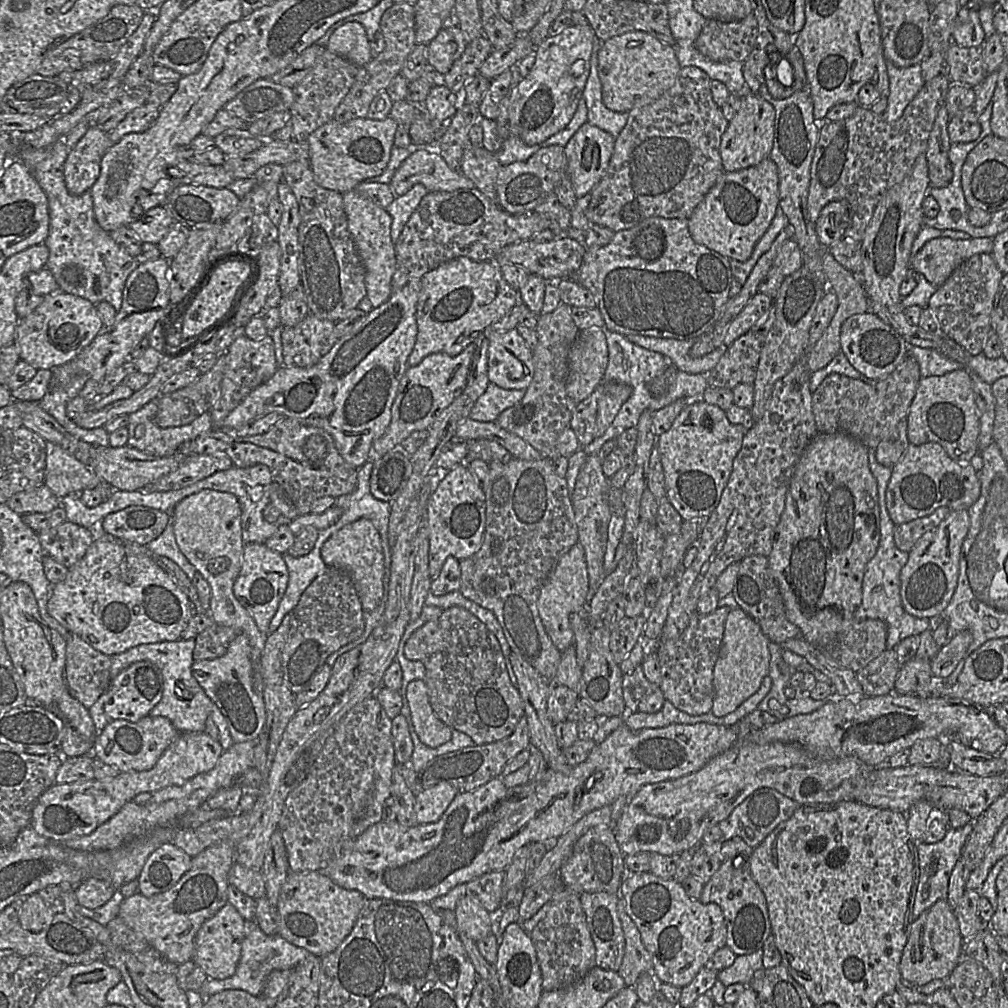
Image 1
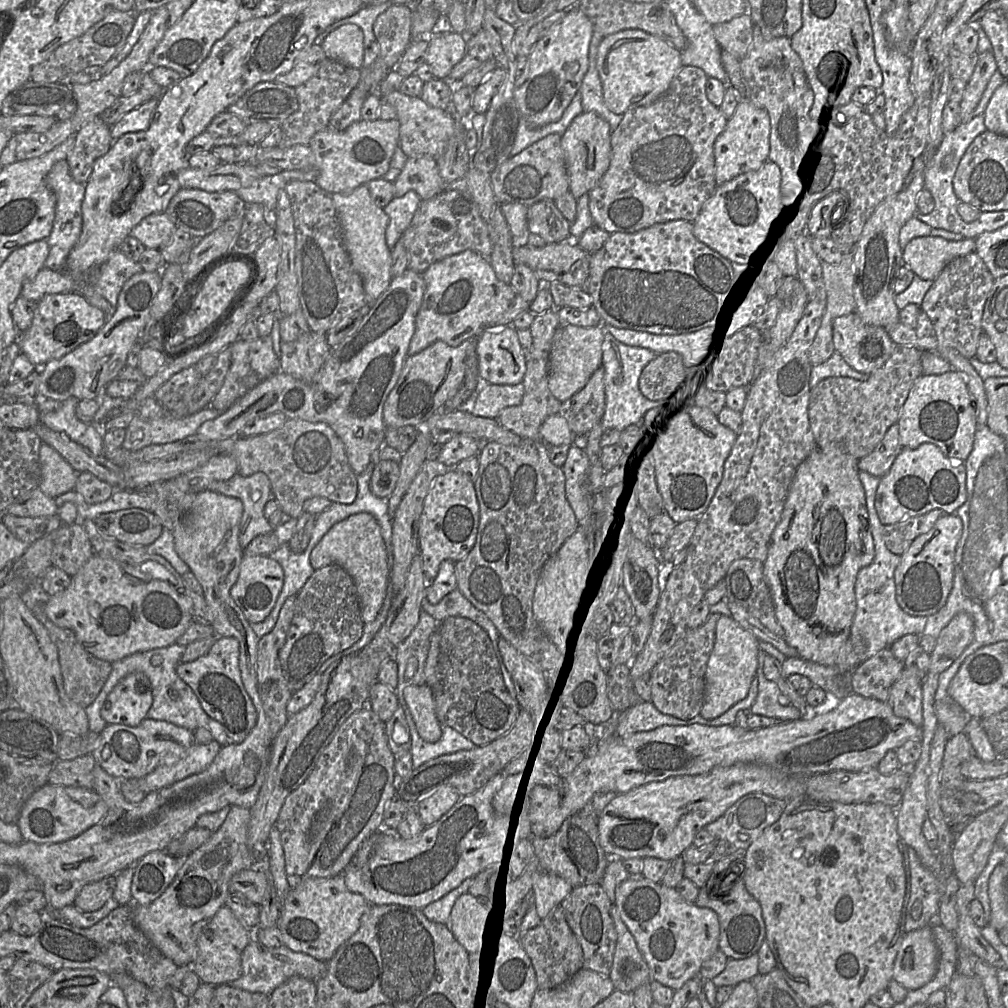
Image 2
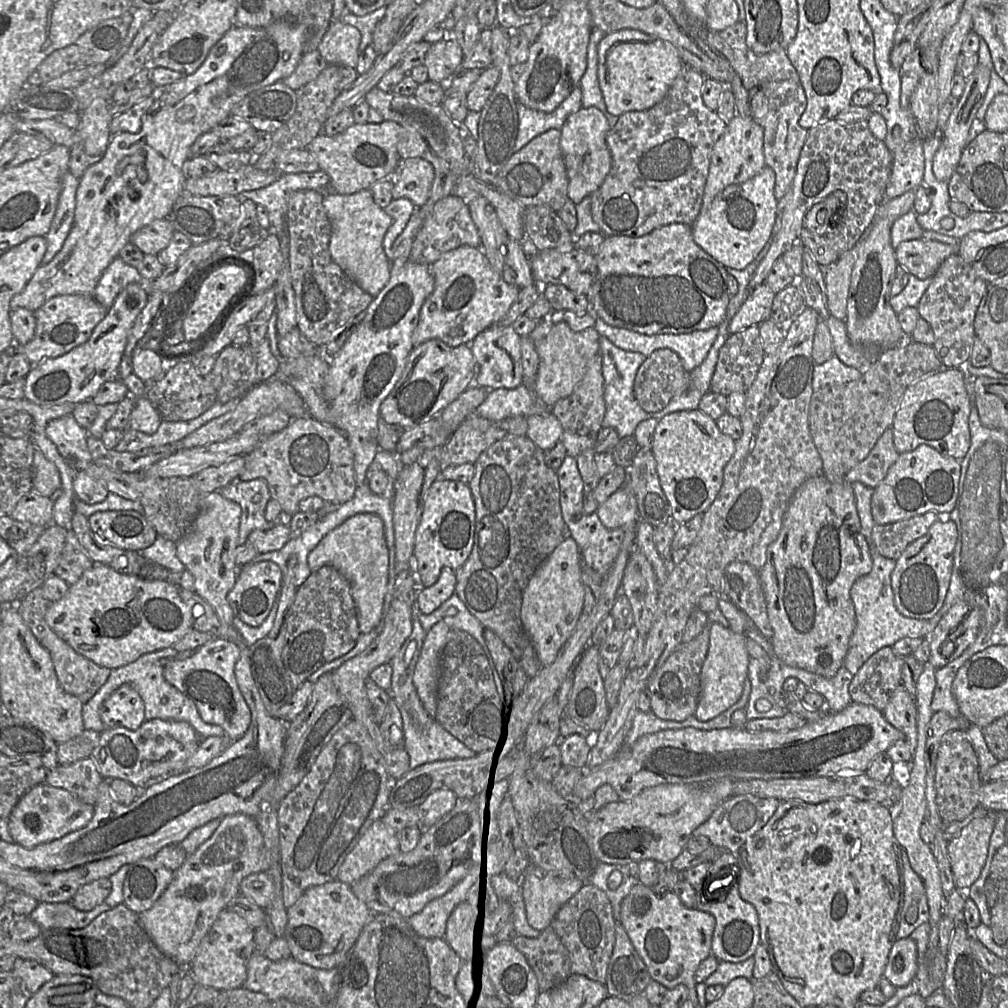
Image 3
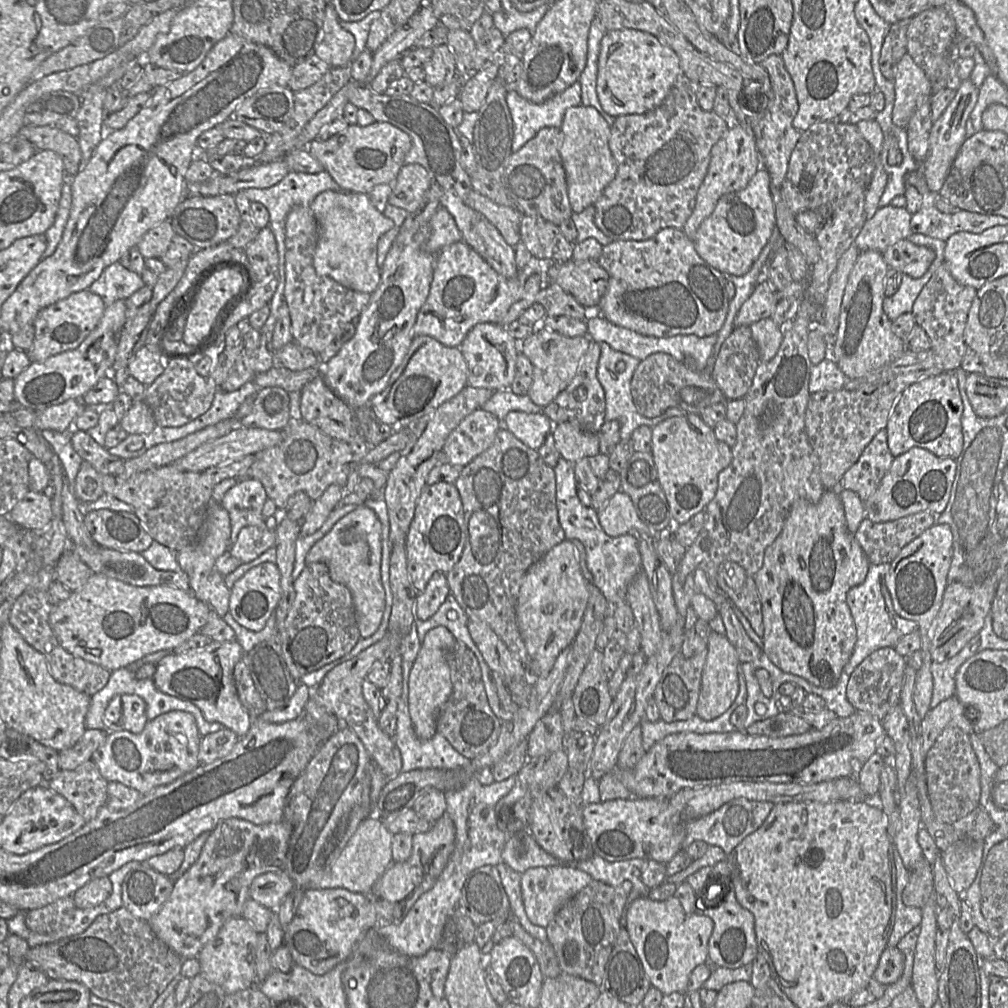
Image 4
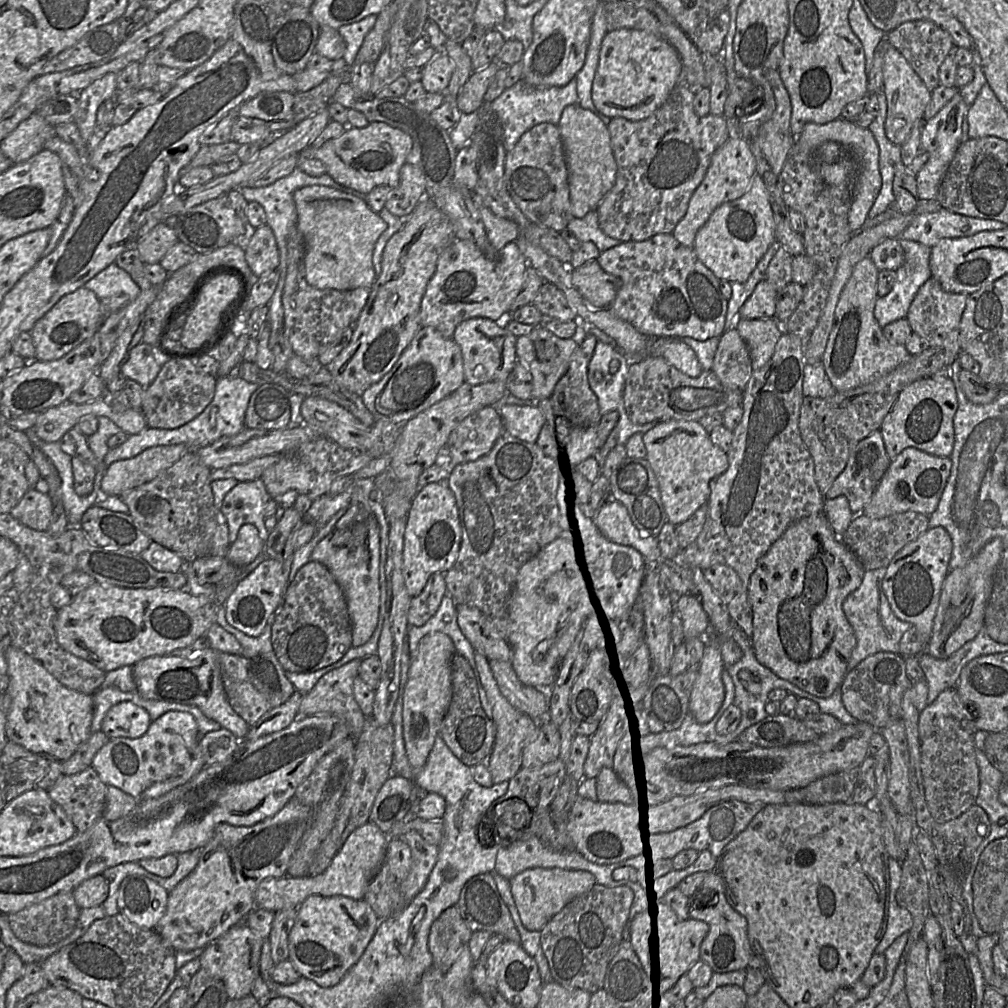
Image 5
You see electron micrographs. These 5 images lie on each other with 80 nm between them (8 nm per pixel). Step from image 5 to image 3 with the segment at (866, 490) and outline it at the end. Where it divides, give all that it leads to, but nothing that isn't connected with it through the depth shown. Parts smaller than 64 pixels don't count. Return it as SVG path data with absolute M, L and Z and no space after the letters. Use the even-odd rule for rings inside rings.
M887 428L864 460L850 469L844 480L850 484L861 482L874 489L885 478L899 456L893 443L893 431Z

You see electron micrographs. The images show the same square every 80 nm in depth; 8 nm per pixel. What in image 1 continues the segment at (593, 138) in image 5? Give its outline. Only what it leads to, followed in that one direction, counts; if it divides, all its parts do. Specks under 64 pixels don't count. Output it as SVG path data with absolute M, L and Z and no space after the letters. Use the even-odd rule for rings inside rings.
M586 122L563 147L567 174L577 198L590 193L605 175L614 141L610 133Z

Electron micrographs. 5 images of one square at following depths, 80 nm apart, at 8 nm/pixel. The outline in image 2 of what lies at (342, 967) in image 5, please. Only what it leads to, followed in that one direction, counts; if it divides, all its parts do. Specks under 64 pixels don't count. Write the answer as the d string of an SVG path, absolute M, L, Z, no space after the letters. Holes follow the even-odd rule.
M341 875L305 879L295 888L290 888L280 910L278 926L282 934L283 944L292 951L305 953L317 960L328 961L337 949L358 930L361 917L369 906L370 904L362 895L347 888Z

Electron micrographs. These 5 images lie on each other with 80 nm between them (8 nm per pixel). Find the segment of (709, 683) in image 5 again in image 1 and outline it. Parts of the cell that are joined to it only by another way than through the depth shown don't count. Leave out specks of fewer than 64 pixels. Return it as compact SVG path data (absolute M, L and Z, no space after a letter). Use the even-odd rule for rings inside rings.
M740 607L731 609L725 621L719 657L714 666L714 701L711 713L722 717L757 692L770 671L769 638L760 625Z

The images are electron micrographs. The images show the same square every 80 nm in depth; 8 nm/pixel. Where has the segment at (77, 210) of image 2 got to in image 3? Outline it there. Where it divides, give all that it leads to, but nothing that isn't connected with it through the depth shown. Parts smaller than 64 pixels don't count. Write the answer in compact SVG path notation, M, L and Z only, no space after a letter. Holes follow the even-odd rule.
M70 172L64 175L56 211L50 229L45 235L47 248L41 265L48 264L54 258L70 233L74 222L78 185L79 179Z

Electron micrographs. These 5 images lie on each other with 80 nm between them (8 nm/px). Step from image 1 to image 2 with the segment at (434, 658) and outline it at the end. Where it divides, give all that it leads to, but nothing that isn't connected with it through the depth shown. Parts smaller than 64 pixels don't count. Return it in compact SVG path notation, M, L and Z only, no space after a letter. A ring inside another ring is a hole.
M455 616L444 619L436 631L440 636L440 651L432 691L439 722L454 728L475 746L507 734L518 718L521 705L487 632L474 621Z

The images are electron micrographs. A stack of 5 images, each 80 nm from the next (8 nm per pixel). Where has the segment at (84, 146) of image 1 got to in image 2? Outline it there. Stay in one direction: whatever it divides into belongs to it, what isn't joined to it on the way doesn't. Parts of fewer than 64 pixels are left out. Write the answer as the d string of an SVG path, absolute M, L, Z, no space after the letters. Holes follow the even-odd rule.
M100 116L86 123L75 135L75 144L66 158L74 181L86 184L94 163L110 150L113 139L110 128Z

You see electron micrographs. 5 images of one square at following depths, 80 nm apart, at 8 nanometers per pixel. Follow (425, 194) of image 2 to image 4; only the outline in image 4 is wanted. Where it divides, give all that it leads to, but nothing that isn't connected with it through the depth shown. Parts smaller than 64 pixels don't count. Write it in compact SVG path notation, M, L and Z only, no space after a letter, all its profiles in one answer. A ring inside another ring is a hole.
M416 163L405 164L392 184L388 204L413 213L420 206L430 186L429 174L423 166Z

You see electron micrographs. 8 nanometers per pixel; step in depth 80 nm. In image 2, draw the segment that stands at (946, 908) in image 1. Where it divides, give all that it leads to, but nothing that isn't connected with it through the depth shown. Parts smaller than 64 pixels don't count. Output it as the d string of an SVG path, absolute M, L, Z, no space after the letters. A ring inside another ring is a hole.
M931 926L904 934L893 965L893 979L908 990L918 989L935 976L939 951Z

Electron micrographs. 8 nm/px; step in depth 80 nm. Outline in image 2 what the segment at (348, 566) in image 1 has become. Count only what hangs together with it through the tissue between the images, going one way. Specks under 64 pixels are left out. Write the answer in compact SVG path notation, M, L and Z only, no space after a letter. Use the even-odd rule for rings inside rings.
M361 512L335 524L312 550L310 563L315 571L330 564L344 568L355 583L363 622L376 618L386 596L389 565L381 529L373 515Z

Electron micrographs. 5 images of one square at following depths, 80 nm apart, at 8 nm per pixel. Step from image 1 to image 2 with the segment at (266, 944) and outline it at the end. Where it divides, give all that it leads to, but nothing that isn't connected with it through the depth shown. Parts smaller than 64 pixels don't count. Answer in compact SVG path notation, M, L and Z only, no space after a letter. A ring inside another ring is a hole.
M254 937L242 952L242 976L227 985L249 992L270 995L293 976L301 976L317 982L327 971L326 962L302 952L292 951L284 944L277 948L267 948Z

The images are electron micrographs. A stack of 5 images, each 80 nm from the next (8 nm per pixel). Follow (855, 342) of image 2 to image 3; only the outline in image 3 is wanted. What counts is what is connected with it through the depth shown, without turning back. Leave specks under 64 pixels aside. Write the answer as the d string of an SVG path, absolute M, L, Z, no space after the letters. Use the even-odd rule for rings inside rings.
M830 315L827 324L833 342L834 355L847 366L864 370L884 351L876 344L853 343L848 337L844 320Z

